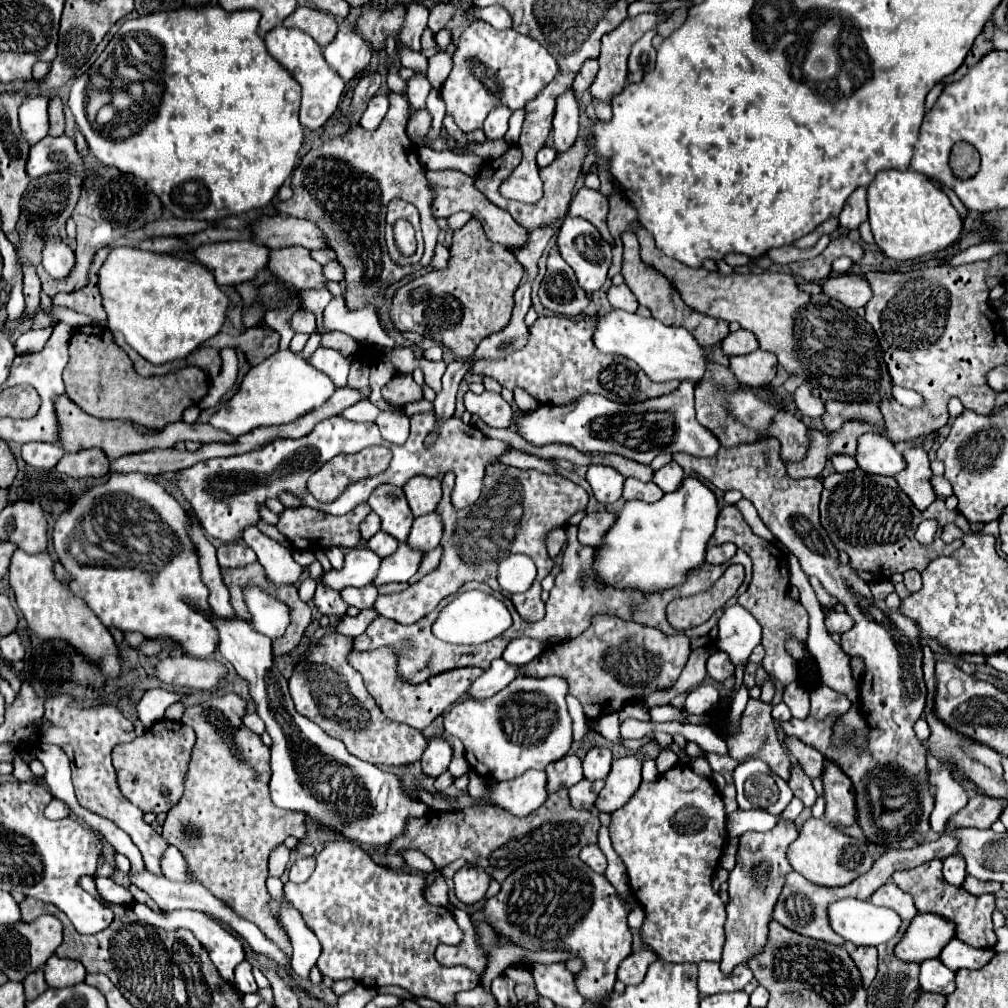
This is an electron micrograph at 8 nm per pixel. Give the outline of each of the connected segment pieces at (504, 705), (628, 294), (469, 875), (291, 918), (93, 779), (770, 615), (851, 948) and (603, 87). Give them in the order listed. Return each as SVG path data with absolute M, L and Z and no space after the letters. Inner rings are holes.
M521 676L487 700L465 700L453 706L443 716L443 726L445 732L463 742L465 760L473 772L499 782L513 780L531 768L543 770L549 762L557 762L569 752L573 720L567 712L567 694L569 684L561 676Z
M621 284L621 286L611 286L609 288L609 292L607 292L607 300L609 300L609 304L613 306L613 308L617 308L617 310L627 310L627 312L635 312L637 310L637 300L635 300L635 296L633 296L633 292L625 286L625 284Z
M463 866L455 872L455 896L463 904L475 904L485 898L485 892L489 888L489 874L477 866Z
M283 902L279 910L279 920L285 922L287 936L293 944L293 956L291 956L291 966L295 974L303 980L309 980L309 970L317 962L321 954L321 944L317 942L317 936L311 934L311 930L305 926L301 914Z
M47 696L45 700L45 718L51 722L51 728L41 734L41 742L55 744L59 746L71 760L73 768L73 786L75 786L75 796L77 802L89 810L95 812L103 818L109 818L115 822L121 830L125 830L133 844L139 848L145 868L149 872L161 874L159 868L159 858L163 850L169 846L145 820L143 812L133 806L119 790L117 784L117 772L111 764L111 750L115 744L121 742L131 742L135 738L133 722L129 722L117 708L113 706L97 706L97 708L79 708L79 704L67 696Z
M725 506L719 512L717 528L709 540L709 546L719 546L725 542L733 542L737 548L745 550L749 554L749 558L753 560L753 580L749 584L749 590L739 596L739 604L747 612L751 612L763 628L761 646L765 648L765 658L763 658L761 666L765 668L765 672L771 678L775 678L777 682L787 686L797 680L797 662L793 662L793 658L789 658L789 654L785 650L785 638L795 636L799 640L805 640L807 632L809 632L807 610L797 600L789 600L789 596L787 596L787 588L789 588L787 558L777 546L773 546L771 542L753 534L753 530L749 528L749 524L743 520L741 512L735 506Z
M845 942L843 946L849 952L849 956L855 960L857 968L861 970L863 984L867 988L877 974L877 950L873 946L855 946L853 942Z
M639 14L635 18L625 18L625 22L621 22L621 26L617 26L613 32L605 34L605 38L601 40L601 54L599 54L599 72L589 88L593 98L611 102L613 94L619 94L625 88L627 82L627 58L631 52L631 46L637 42L637 38L641 38L647 30L653 30L657 26L657 16L655 14Z

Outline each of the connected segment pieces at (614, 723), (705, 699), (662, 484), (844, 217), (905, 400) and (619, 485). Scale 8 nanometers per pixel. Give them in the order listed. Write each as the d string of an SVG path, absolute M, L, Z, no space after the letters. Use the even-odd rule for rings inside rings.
M613 712L611 714L601 716L600 721L596 727L596 733L600 734L614 744L617 744L616 732L619 732L619 727L620 723L618 713Z
M701 684L689 692L683 710L687 714L709 714L719 706L719 702L721 702L721 696L717 688L711 684Z
M669 462L667 466L663 466L661 470L657 470L653 474L653 482L663 490L663 492L675 492L677 486L681 486L685 478L683 468L677 462Z
M857 188L849 196L843 212L839 214L839 228L855 230L865 220L867 220L867 192L865 192L865 188Z
M894 385L891 388L891 394L903 406L921 406L921 402L923 402L923 398L917 392L909 390L909 388L901 388L901 386Z
M593 464L593 466L589 466L585 478L587 478L587 482L591 484L593 494L595 494L595 498L597 498L599 502L611 504L611 502L615 502L615 500L621 498L625 478L623 478L617 470L607 468L607 466Z

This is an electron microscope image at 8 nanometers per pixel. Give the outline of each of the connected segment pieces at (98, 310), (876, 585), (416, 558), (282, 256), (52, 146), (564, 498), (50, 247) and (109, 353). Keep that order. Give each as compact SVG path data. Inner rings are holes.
M103 248L97 252L97 258L93 260L93 266L89 270L89 286L85 290L77 290L73 294L57 294L53 296L53 306L63 306L81 314L87 314L93 320L103 320L105 310L101 304L101 294L99 294L99 268L107 260L109 252L113 248Z
M883 580L883 582L869 582L869 588L871 588L871 592L873 592L873 596L875 596L877 600L885 600L885 596L895 590L895 586L893 586L889 580Z
M399 542L397 552L389 558L383 558L381 570L375 578L375 586L389 582L407 582L419 570L423 556L425 552L411 548L407 542Z
M291 246L269 252L269 270L283 282L295 288L325 288L325 278L321 274L321 264L317 264L307 248Z
M69 136L43 138L31 146L27 172L31 178L39 178L53 170L73 170L85 178L85 166Z
M487 464L485 468L485 478L483 478L483 484L485 484L485 490L481 494L481 500L471 506L471 508L465 508L465 510L457 510L453 508L451 500L449 500L449 494L453 490L453 480L455 480L455 474L453 472L447 472L443 476L443 498L437 506L437 512L441 514L443 518L443 524L445 524L445 530L443 530L443 540L441 540L441 546L443 546L443 556L441 556L441 562L439 566L427 574L425 578L421 578L419 582L411 584L407 590L399 592L399 594L387 594L387 596L379 596L377 602L373 604L373 610L383 616L383 618L391 618L399 624L415 624L419 622L421 618L425 618L443 598L447 598L449 594L455 594L465 582L469 580L477 580L477 582L485 582L489 584L493 590L499 590L501 588L497 586L497 580L495 580L495 572L497 572L497 566L499 562L509 556L509 554L527 554L529 558L533 558L533 562L537 564L537 578L533 582L533 586L523 592L523 594L515 594L511 598L515 610L519 612L519 616L527 622L537 622L545 616L545 604L541 600L541 580L551 572L553 568L553 560L551 556L547 554L545 550L545 534L557 526L565 528L565 522L567 518L571 518L577 510L585 510L587 506L587 492L581 488L581 486L575 486L571 480L563 478L563 476L547 476L536 470L521 470L512 466L501 466L501 464Z
M49 236L45 238L43 246L43 268L53 276L53 278L65 278L69 270L73 268L75 256L73 248L69 246L67 240L59 236Z
M81 326L69 342L69 356L63 382L65 392L77 406L95 418L127 416L121 420L139 424L147 430L161 430L161 426L181 420L183 410L195 406L209 388L209 376L193 366L165 376L139 376L129 356L113 342L109 328L103 326Z

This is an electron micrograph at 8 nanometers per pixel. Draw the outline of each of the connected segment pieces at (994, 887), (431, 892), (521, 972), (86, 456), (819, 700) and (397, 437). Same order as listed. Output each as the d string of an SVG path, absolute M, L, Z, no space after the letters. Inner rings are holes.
M967 876L965 882L963 882L963 888L969 894L973 894L973 896L981 896L981 894L989 894L989 892L991 894L999 892L1001 890L1001 884L999 882L981 882L981 880L973 878L973 876Z
M439 876L431 886L425 888L425 900L433 906L447 906L447 884L445 884L445 878Z
M509 966L507 970L505 970L505 976L509 976L513 982L517 982L517 984L527 984L527 986L535 986L533 984L533 976L525 970L525 968L521 968L521 966Z
M81 450L77 454L65 454L57 462L57 470L75 480L81 478L103 478L109 474L111 462L101 454L101 450Z
M819 684L819 688L813 690L811 696L811 714L817 718L823 718L828 715L843 716L847 710L851 708L851 702L847 696L837 694L831 688L825 688L823 684Z
M373 392L369 400L381 410L381 414L375 420L375 424L381 430L381 436L393 444L405 442L405 438L409 436L409 420L405 418L405 414L389 408L389 402L379 392Z

